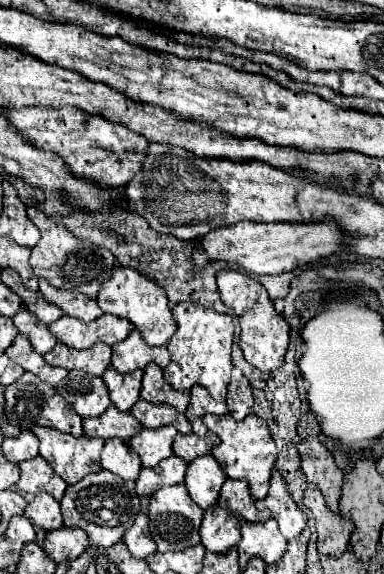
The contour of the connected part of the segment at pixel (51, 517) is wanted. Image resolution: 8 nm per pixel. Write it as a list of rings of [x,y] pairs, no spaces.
[[[40,493],[30,499],[24,515],[30,519],[30,523],[44,531],[54,531],[62,527],[62,513],[58,501],[50,497],[48,493]]]

